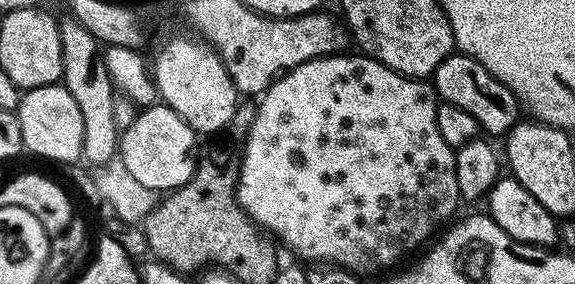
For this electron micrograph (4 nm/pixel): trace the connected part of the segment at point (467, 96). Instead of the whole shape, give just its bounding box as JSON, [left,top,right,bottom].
[431,52,519,135]

